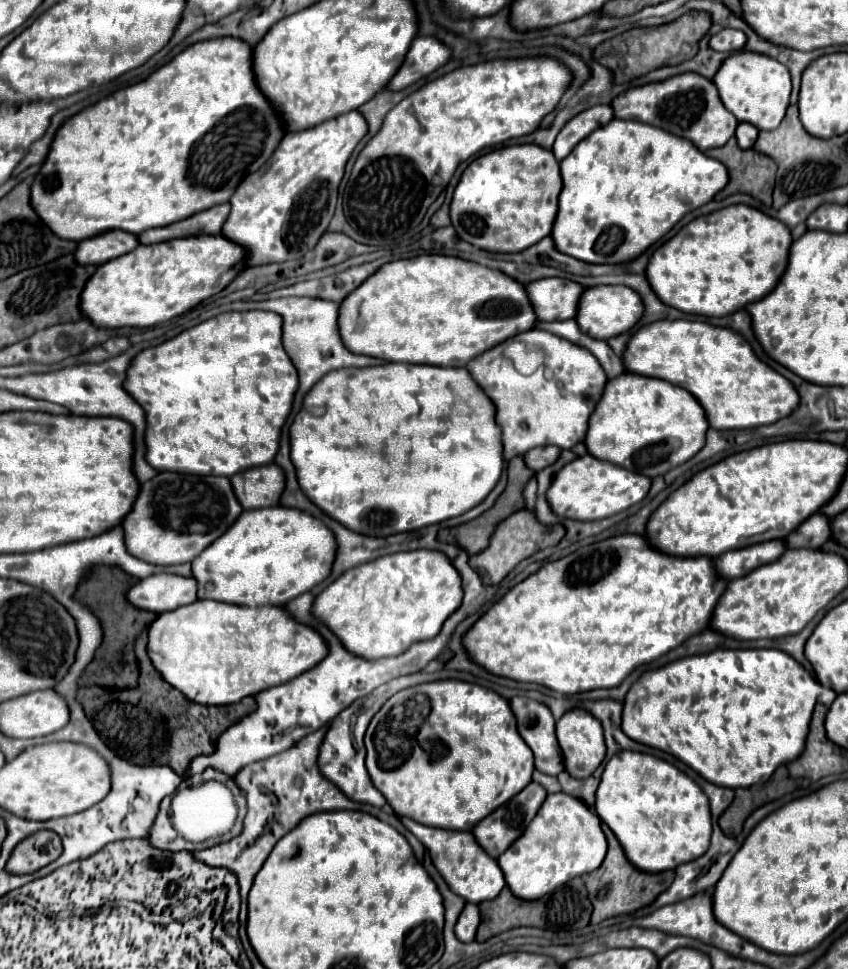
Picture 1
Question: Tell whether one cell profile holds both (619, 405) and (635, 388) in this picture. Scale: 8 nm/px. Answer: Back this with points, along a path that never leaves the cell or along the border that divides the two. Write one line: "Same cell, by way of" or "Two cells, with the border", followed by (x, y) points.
Same cell, by way of (629, 400)

